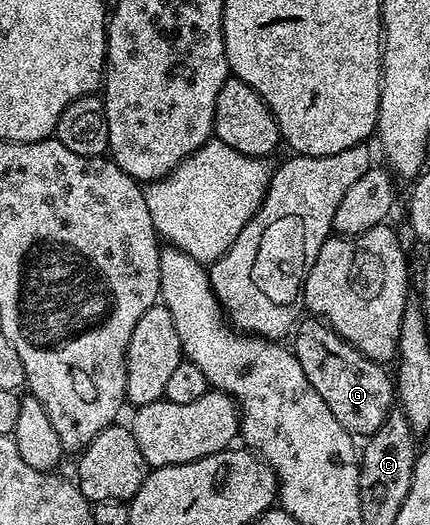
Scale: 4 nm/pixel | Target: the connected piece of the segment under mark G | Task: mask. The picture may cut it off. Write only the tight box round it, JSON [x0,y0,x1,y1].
[293,318,393,437]

